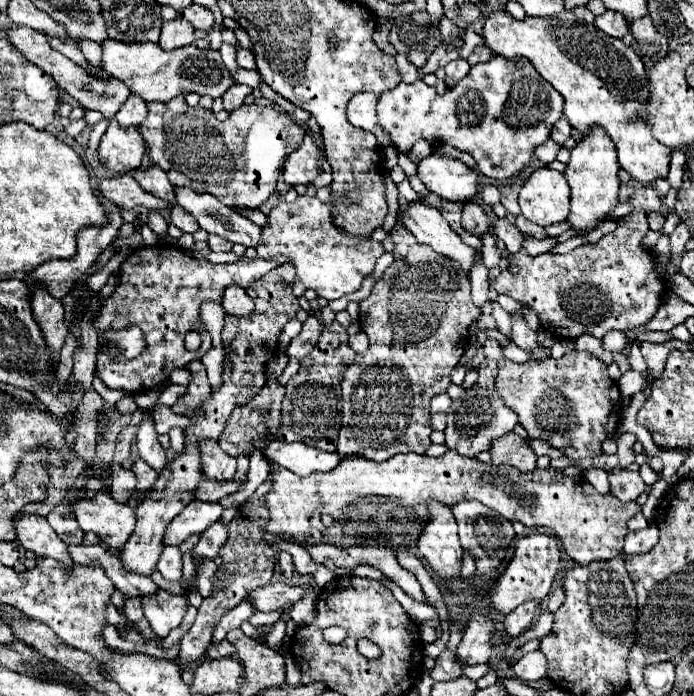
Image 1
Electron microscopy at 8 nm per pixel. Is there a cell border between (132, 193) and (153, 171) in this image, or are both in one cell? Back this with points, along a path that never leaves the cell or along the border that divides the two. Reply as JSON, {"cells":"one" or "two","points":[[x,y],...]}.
{"cells":"two","points":[[133,173],[136,182],[146,192],[151,192],[158,198],[166,199],[173,207]]}

